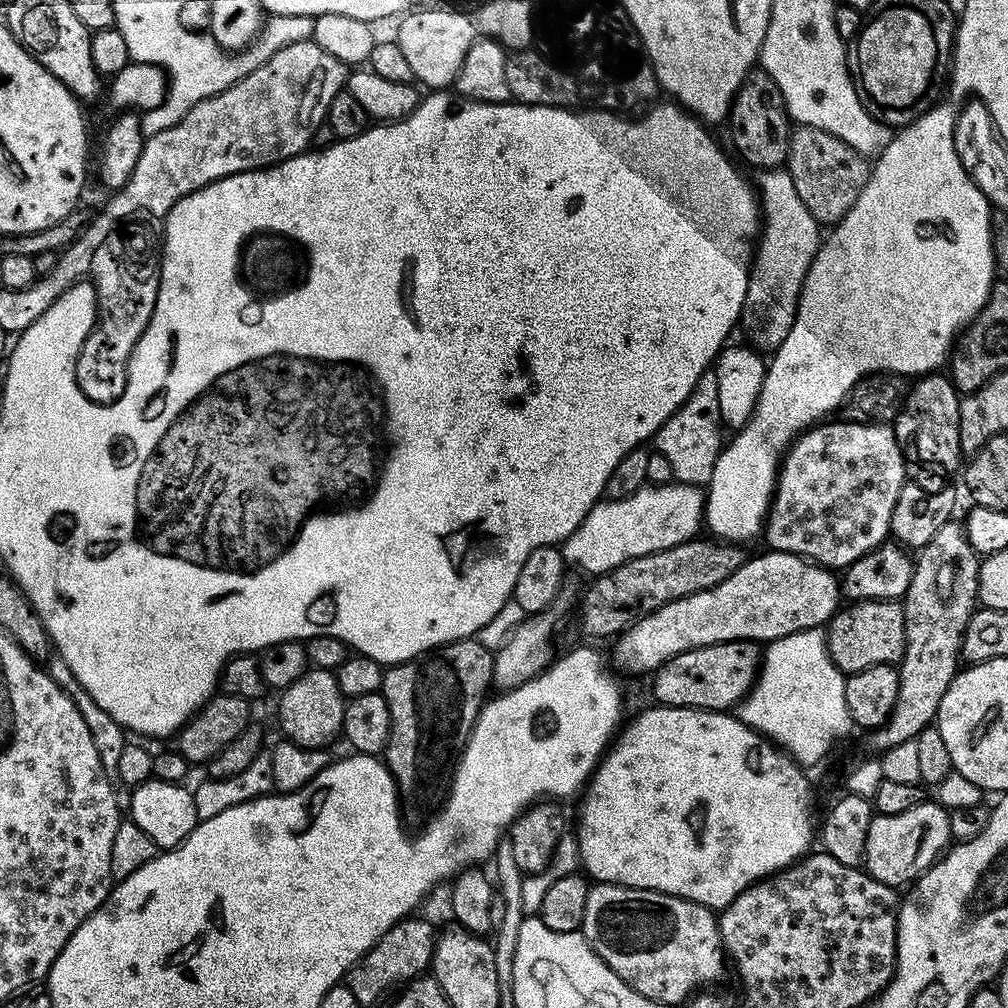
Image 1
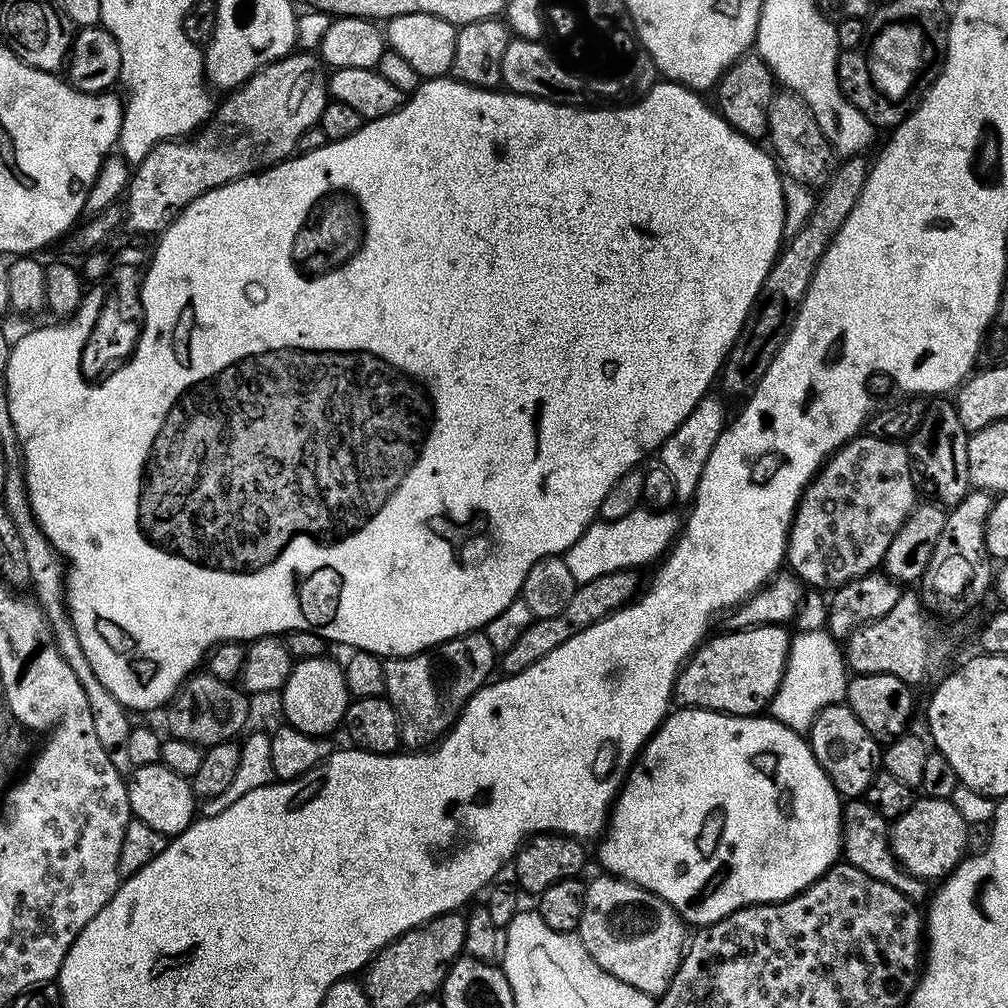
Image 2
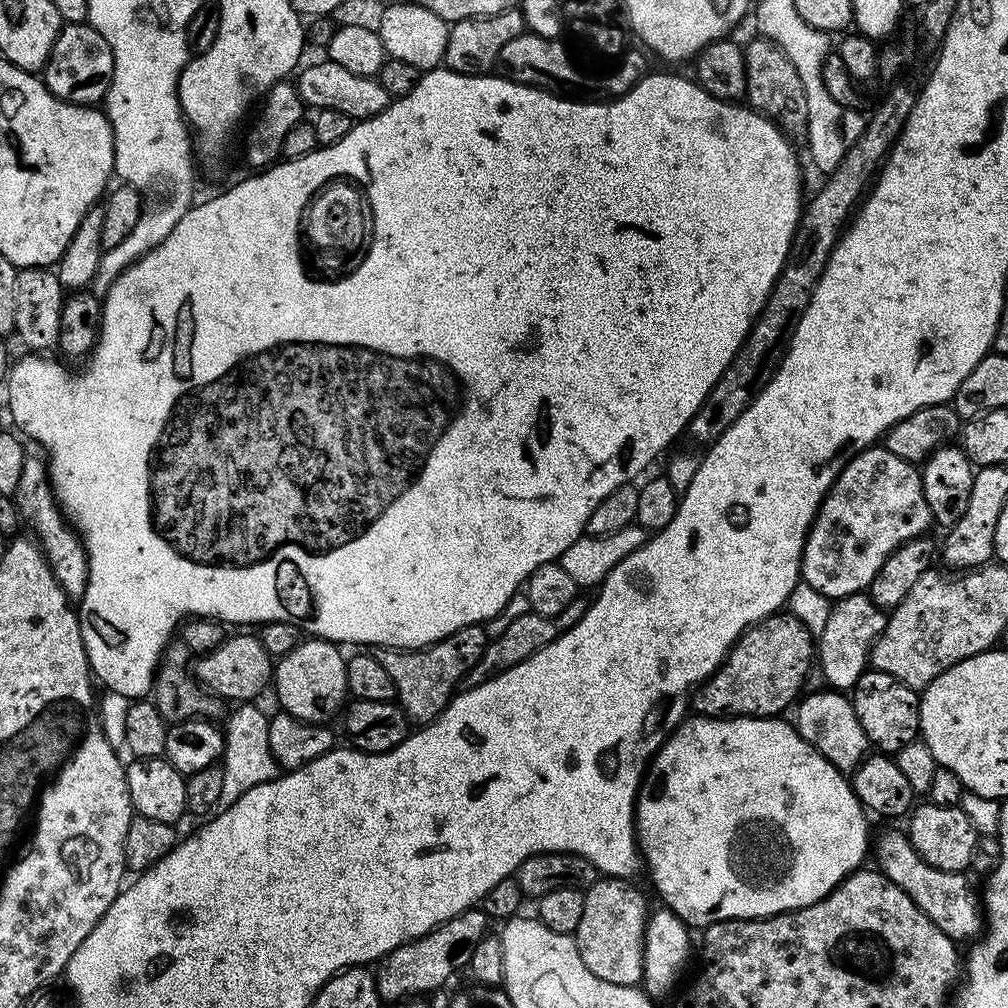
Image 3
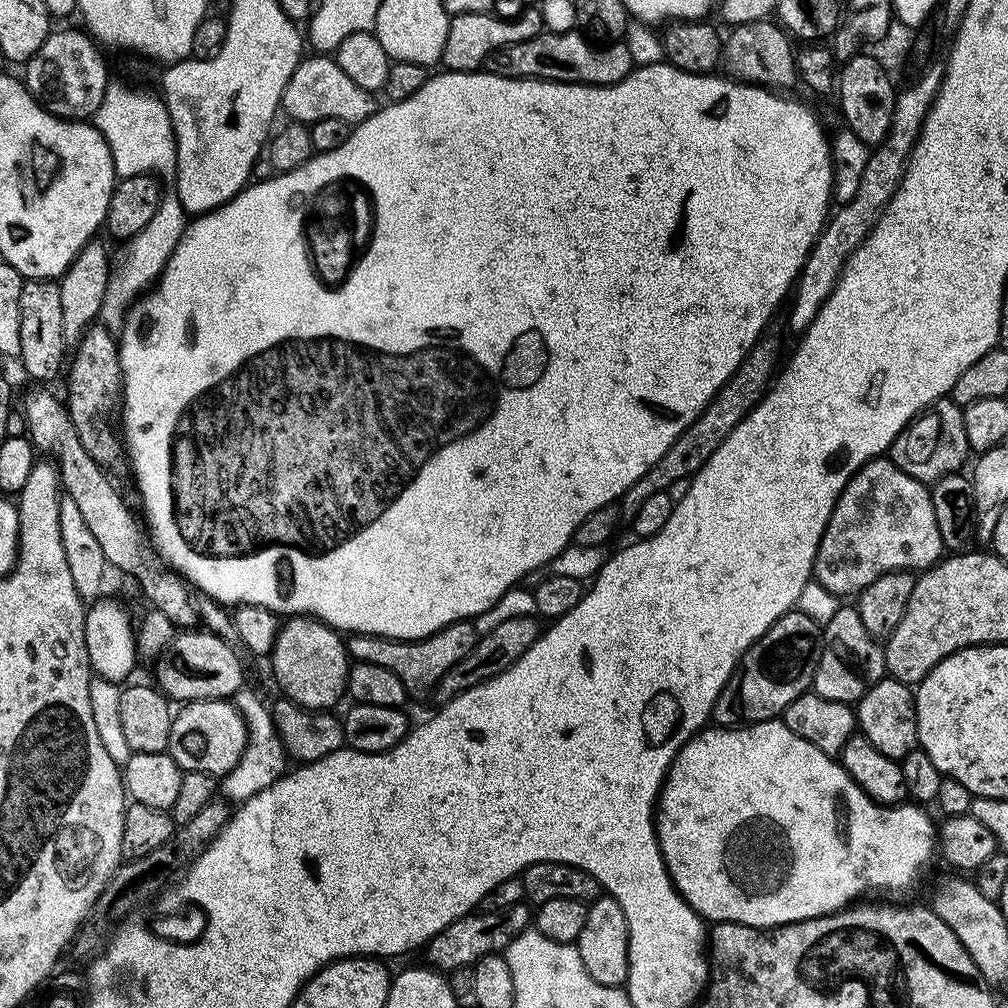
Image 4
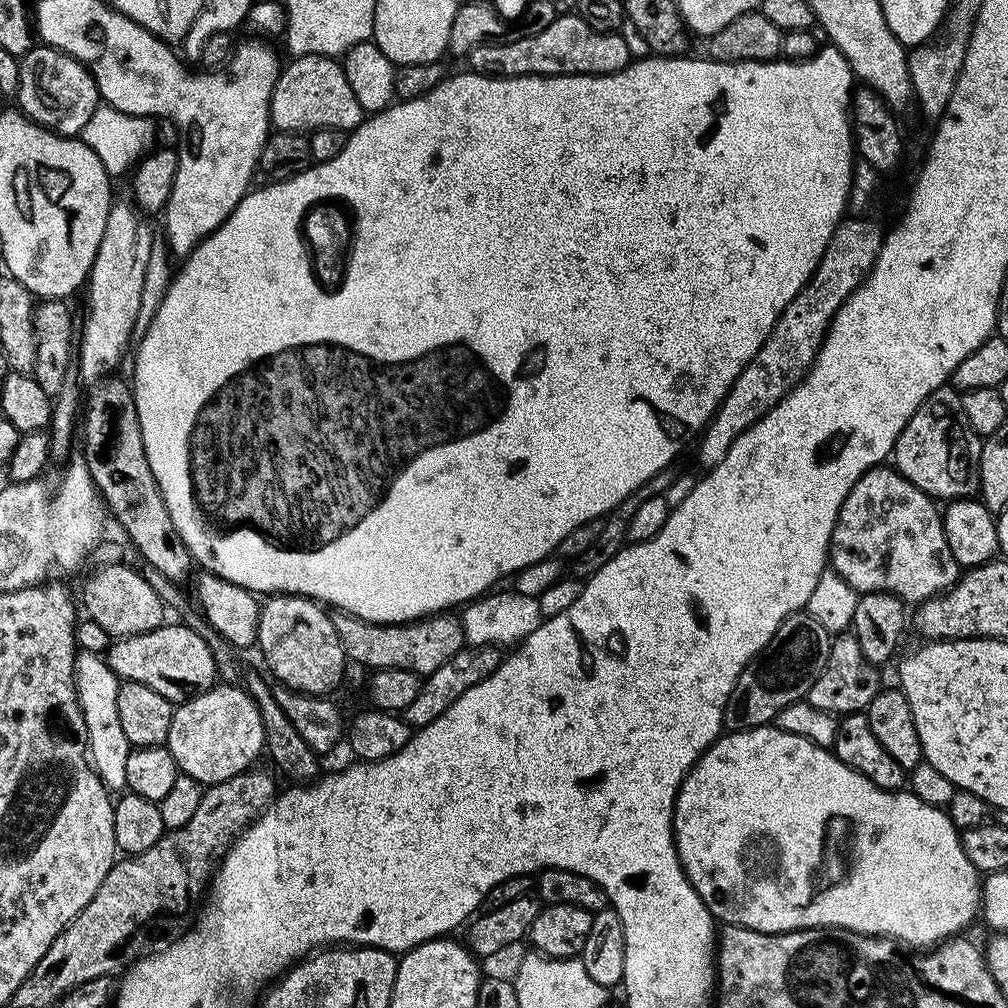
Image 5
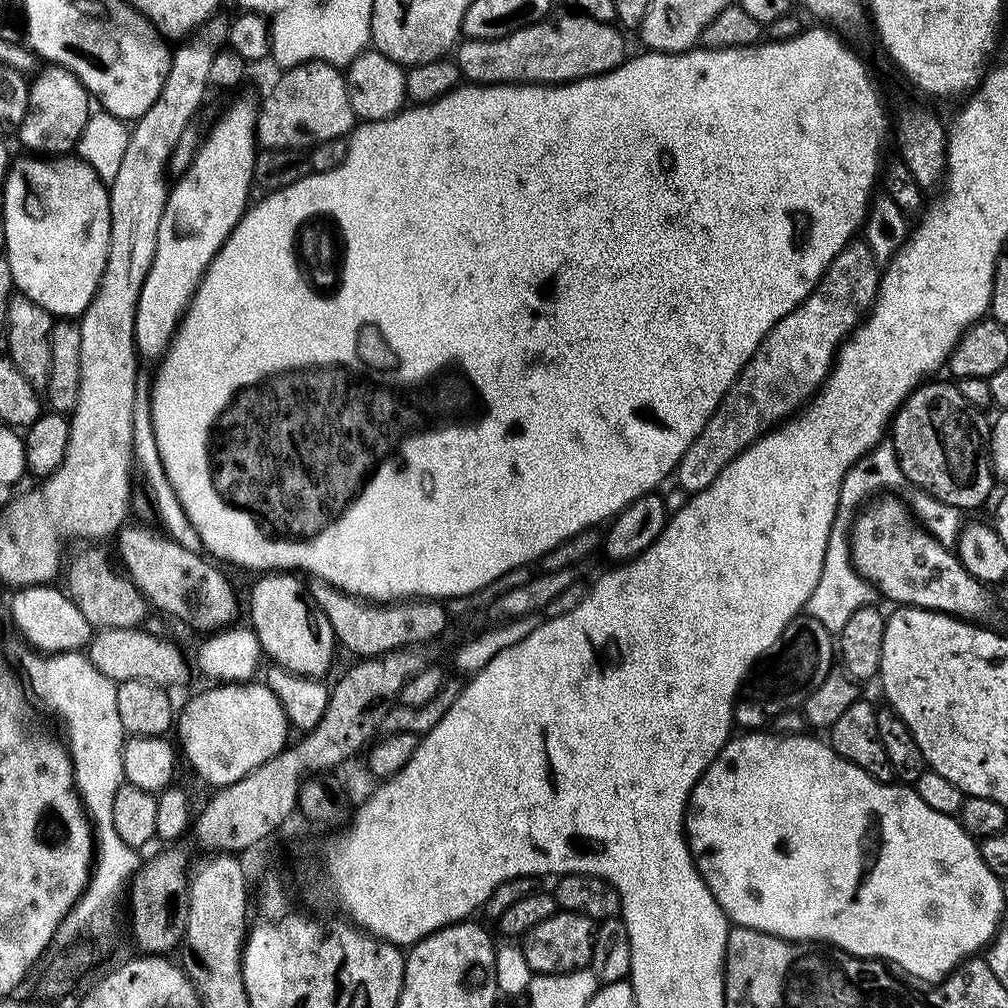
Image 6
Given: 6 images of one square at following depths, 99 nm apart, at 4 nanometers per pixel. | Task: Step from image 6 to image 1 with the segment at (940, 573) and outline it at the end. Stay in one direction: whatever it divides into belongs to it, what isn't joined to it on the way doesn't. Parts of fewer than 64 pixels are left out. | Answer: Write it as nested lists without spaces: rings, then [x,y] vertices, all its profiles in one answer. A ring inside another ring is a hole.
[[[835,420],[809,428],[792,443],[778,473],[774,499],[762,536],[768,539],[767,547],[771,551],[789,552],[824,568],[843,570],[889,539],[894,506],[906,482],[906,461],[900,443],[896,441],[896,433],[889,425],[843,424]]]

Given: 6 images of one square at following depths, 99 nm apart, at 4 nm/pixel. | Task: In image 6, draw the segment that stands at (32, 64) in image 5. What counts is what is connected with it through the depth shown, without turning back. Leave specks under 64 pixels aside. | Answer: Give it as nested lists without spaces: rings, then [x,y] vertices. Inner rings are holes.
[[[45,65],[29,83],[30,102],[26,116],[16,130],[25,151],[38,156],[64,156],[80,140],[92,113],[92,96],[75,74],[60,65]]]

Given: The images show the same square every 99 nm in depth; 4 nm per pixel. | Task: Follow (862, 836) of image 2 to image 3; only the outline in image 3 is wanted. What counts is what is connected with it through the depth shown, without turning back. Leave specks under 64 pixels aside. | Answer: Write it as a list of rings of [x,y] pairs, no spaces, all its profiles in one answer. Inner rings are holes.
[[[896,826],[884,827],[888,828],[874,836],[875,867],[887,880],[894,882],[898,890],[902,890],[902,894],[906,894],[906,898],[910,898],[910,902],[914,902],[914,906],[918,906],[918,910],[922,910],[922,914],[926,914],[926,918],[930,918],[930,922],[934,922],[934,926],[942,930],[942,934],[957,942],[975,941],[981,935],[986,921],[981,897],[977,889],[976,892],[972,889],[967,875],[964,872],[947,872],[930,866],[918,854],[918,850],[914,850],[901,829],[899,832]]]

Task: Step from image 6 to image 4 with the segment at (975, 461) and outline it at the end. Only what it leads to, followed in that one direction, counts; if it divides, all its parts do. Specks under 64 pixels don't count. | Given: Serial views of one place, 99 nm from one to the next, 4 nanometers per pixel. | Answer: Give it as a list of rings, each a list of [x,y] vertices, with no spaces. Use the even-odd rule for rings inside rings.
[[[951,398],[936,401],[934,410],[925,411],[907,428],[901,430],[896,441],[892,443],[890,458],[906,474],[925,482],[935,482],[944,476],[959,473],[963,469],[960,467],[964,463],[967,465],[970,460],[963,417],[963,407],[955,404]]]

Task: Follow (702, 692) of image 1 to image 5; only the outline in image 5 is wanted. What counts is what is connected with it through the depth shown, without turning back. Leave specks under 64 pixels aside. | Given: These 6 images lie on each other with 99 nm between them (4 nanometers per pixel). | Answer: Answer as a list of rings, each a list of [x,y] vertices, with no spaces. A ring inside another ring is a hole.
[[[807,610],[791,612],[778,626],[774,638],[742,670],[724,711],[725,725],[732,730],[771,725],[786,706],[807,697],[810,686],[824,672],[831,645],[830,633],[810,618]]]

